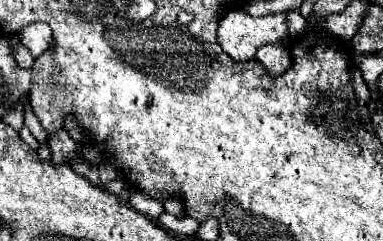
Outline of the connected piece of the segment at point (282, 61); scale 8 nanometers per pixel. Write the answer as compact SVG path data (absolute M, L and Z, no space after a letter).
M273 43L273 45L263 45L257 49L255 59L265 67L265 71L273 77L283 75L289 65L291 65L291 53L283 43Z

